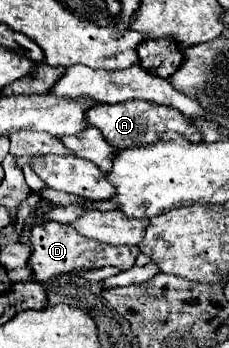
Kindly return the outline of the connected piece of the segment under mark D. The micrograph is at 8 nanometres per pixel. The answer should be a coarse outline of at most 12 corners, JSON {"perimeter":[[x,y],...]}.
{"perimeter":[[71,225],[31,231],[29,267],[55,275],[133,267],[139,247],[107,245]]}

